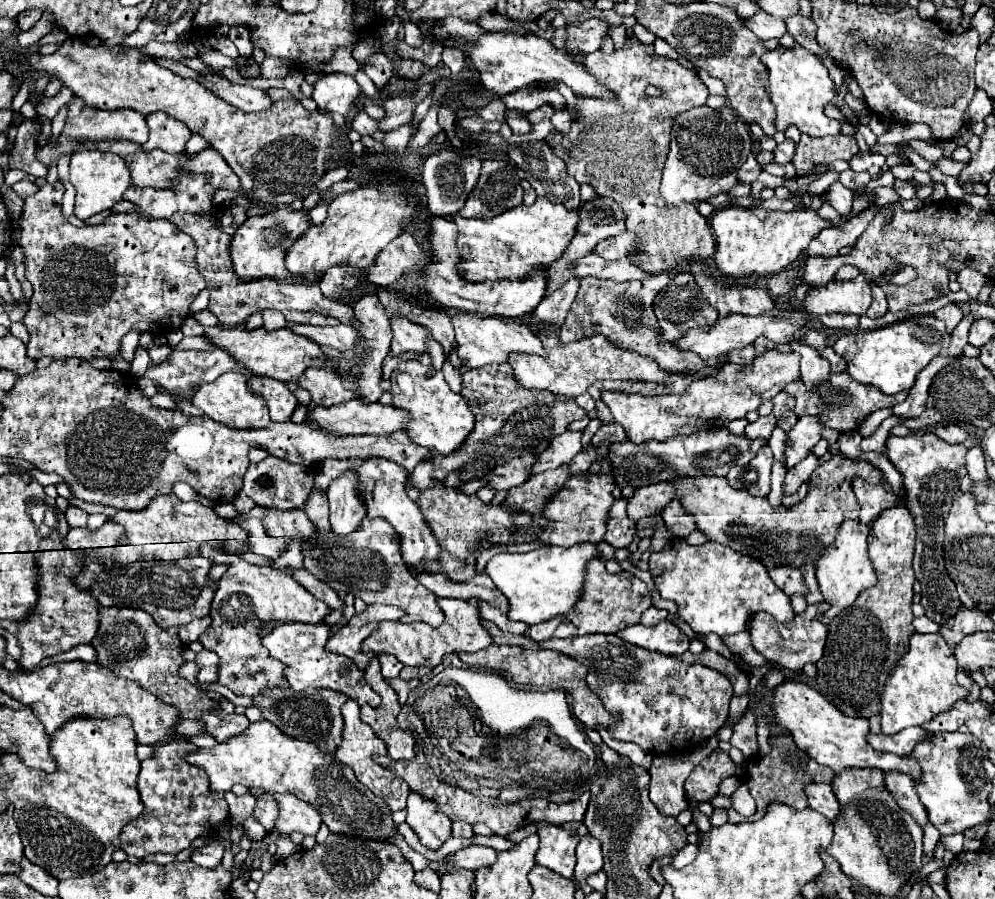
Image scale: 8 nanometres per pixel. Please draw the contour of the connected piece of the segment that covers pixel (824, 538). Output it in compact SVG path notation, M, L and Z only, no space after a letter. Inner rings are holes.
M833 456L811 474L809 494L793 508L771 508L767 498L751 496L747 490L735 490L725 478L675 478L671 482L675 486L675 498L681 502L685 512L695 518L697 530L701 530L709 540L749 554L767 568L799 568L801 562L815 562L821 556L823 548L835 540L841 522L859 516L859 504L851 490L851 480L855 476L861 476L871 484L879 484L881 480L881 472L873 464Z

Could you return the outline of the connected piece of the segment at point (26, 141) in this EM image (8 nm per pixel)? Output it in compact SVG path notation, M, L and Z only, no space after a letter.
M24 119L18 127L15 148L11 150L13 154L9 156L9 166L10 169L25 170L33 178L45 178L49 168L35 157L38 132L37 127L33 126L36 125L37 121Z

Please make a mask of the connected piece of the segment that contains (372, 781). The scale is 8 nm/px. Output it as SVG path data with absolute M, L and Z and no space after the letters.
M347 700L347 704L341 706L341 714L343 714L343 720L345 720L345 726L343 726L343 740L341 744L337 746L335 750L335 758L341 760L343 764L351 766L357 780L361 784L365 784L375 796L383 798L383 802L387 802L387 806L391 806L391 810L403 810L405 808L405 802L407 802L407 796L409 796L409 786L399 778L395 776L391 770L379 766L373 756L379 754L379 756L385 756L387 754L387 748L385 748L385 742L381 738L375 736L375 732L371 730L369 724L361 722L359 718L359 704L355 700Z

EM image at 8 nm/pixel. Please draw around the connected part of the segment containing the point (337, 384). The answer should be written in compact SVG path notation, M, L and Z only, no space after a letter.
M331 368L305 370L297 384L309 390L315 404L323 404L323 406L335 406L355 398L355 392L347 392L341 384L341 378Z

